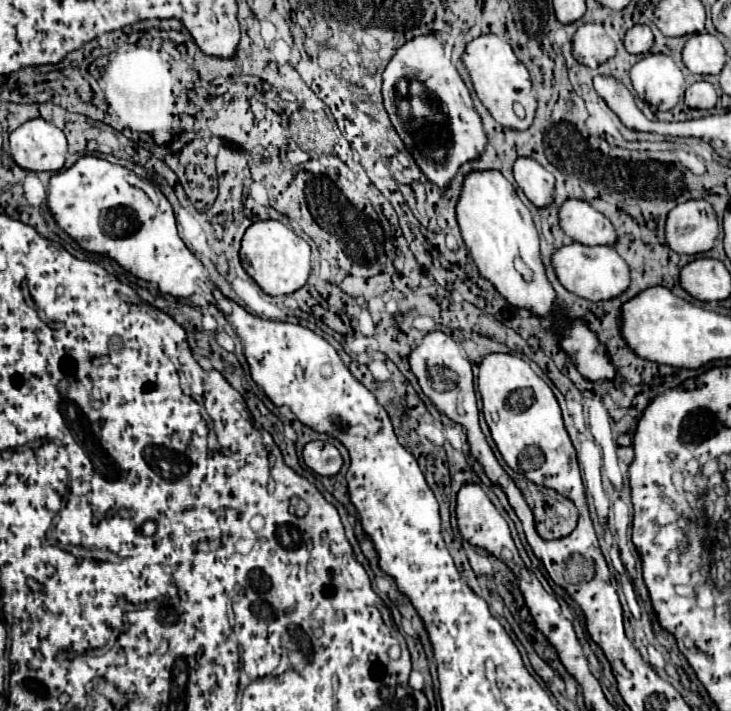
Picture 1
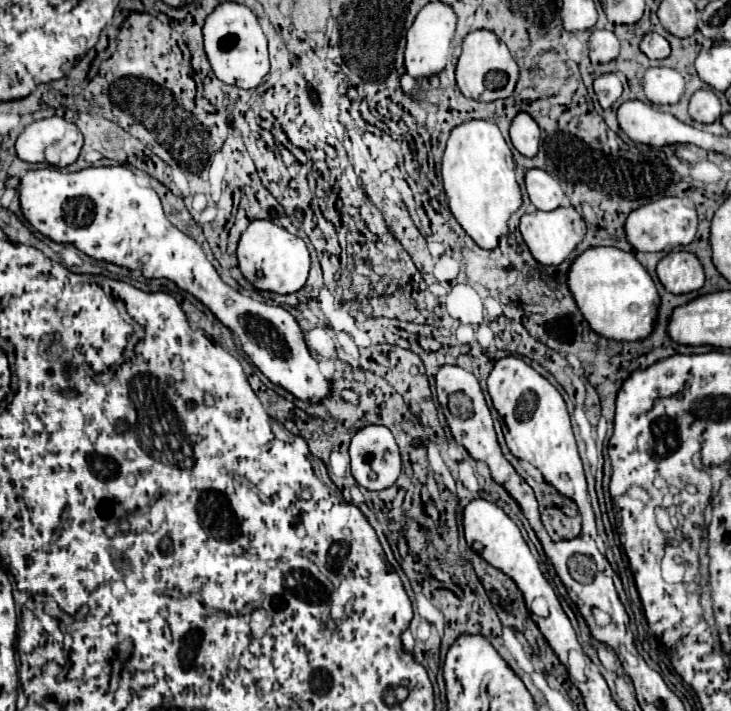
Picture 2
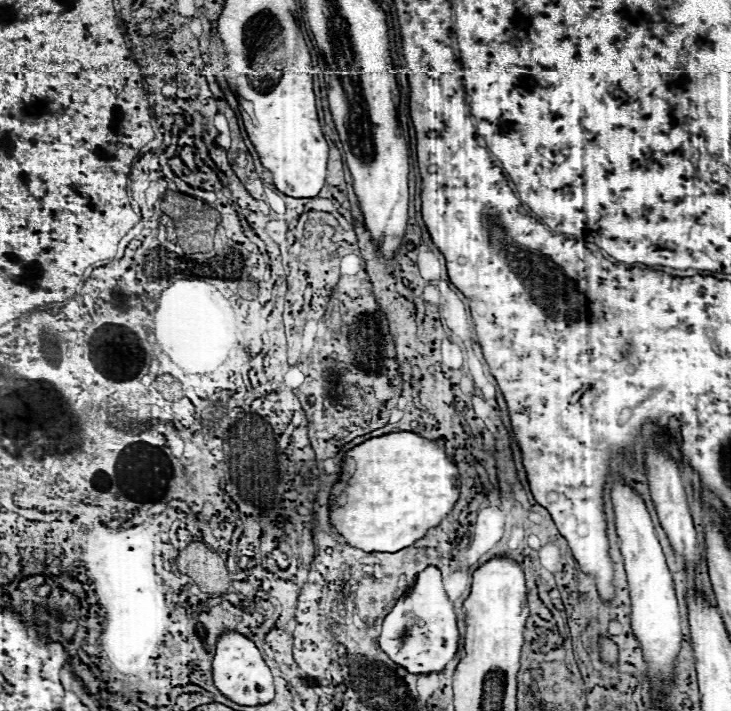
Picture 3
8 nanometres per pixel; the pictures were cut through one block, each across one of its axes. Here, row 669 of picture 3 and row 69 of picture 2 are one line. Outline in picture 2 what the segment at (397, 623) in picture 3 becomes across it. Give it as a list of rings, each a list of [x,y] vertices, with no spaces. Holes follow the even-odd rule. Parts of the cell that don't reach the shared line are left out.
[[[430,2],[426,4],[412,28],[406,34],[406,52],[404,52],[404,68],[406,74],[412,78],[430,78],[436,76],[444,70],[446,62],[452,56],[452,38],[454,38],[454,28],[456,28],[456,14],[450,6],[442,4],[442,2]]]

